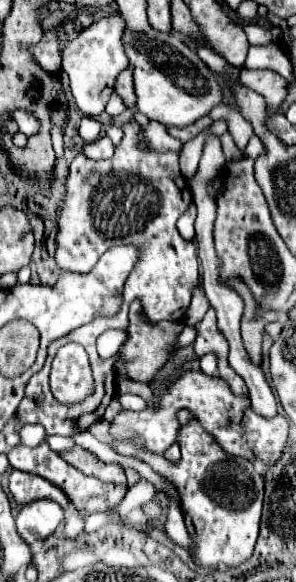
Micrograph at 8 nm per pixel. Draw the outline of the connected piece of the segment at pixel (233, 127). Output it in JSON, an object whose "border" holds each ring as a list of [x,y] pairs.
{"border":[[[218,105],[218,107],[214,107],[214,109],[210,111],[210,117],[212,117],[214,121],[224,119],[226,125],[228,125],[228,133],[232,135],[236,147],[238,147],[240,151],[246,149],[248,139],[254,135],[254,131],[252,131],[252,125],[242,117],[240,111],[236,111],[236,109],[228,107],[228,105]]]}

